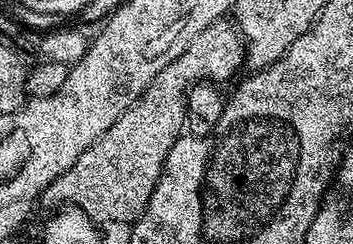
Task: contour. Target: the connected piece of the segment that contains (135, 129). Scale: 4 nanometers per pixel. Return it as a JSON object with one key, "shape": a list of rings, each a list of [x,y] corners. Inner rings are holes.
{"shape":[[[223,19],[204,27],[204,31],[200,31],[200,35],[196,35],[196,39],[192,39],[192,43],[184,47],[184,52],[176,55],[176,59],[172,59],[172,63],[168,63],[168,67],[164,67],[164,71],[156,75],[156,79],[152,79],[144,95],[140,95],[140,99],[132,103],[132,107],[128,107],[128,111],[124,111],[124,115],[120,115],[120,119],[116,119],[116,123],[112,123],[112,127],[108,127],[108,131],[104,131],[104,135],[100,135],[100,139],[96,139],[96,143],[92,143],[92,147],[88,147],[88,151],[84,151],[84,155],[80,155],[80,159],[76,159],[76,163],[68,167],[68,171],[64,171],[64,175],[60,175],[42,192],[41,204],[46,204],[50,211],[59,207],[79,209],[99,227],[129,226],[138,221],[148,207],[148,199],[152,199],[152,191],[166,168],[168,151],[172,151],[179,137],[183,136],[186,125],[186,97],[191,89],[199,83],[233,82],[239,76],[238,68],[243,68],[245,57],[246,47],[237,25]]]}

